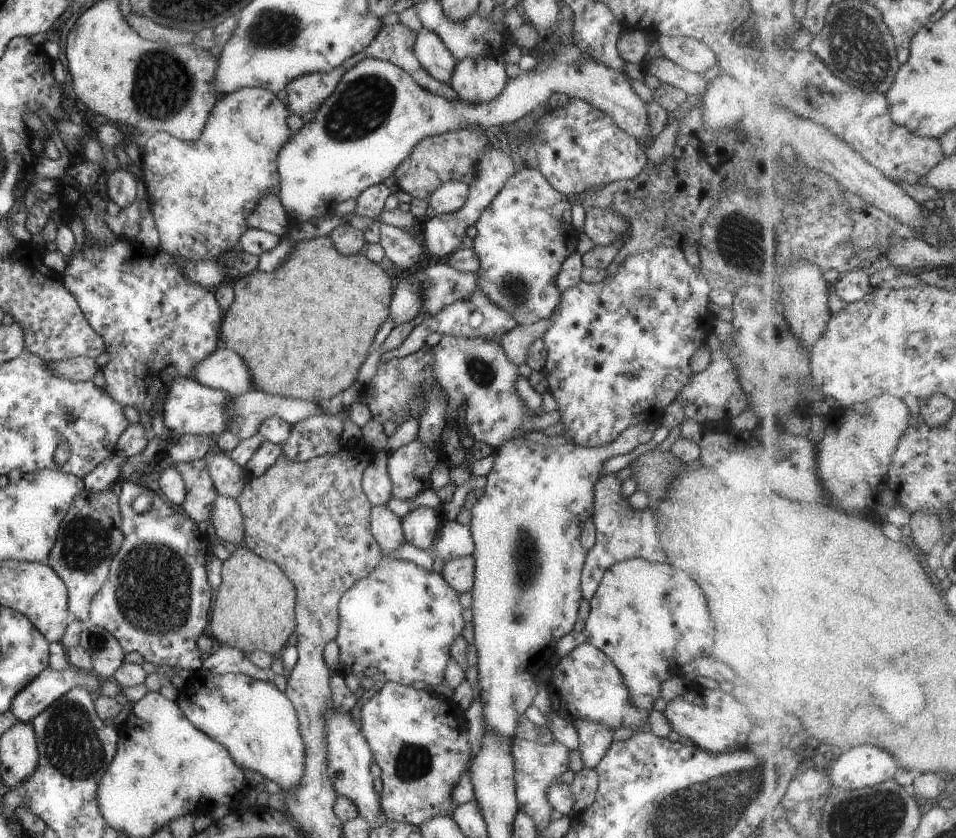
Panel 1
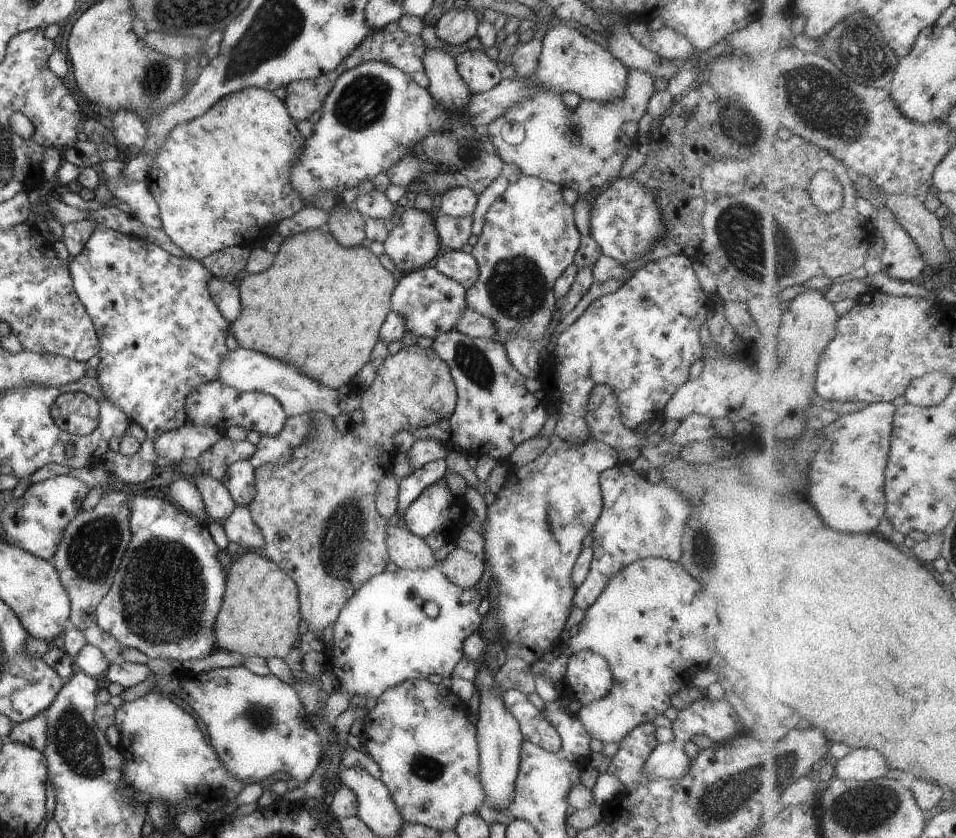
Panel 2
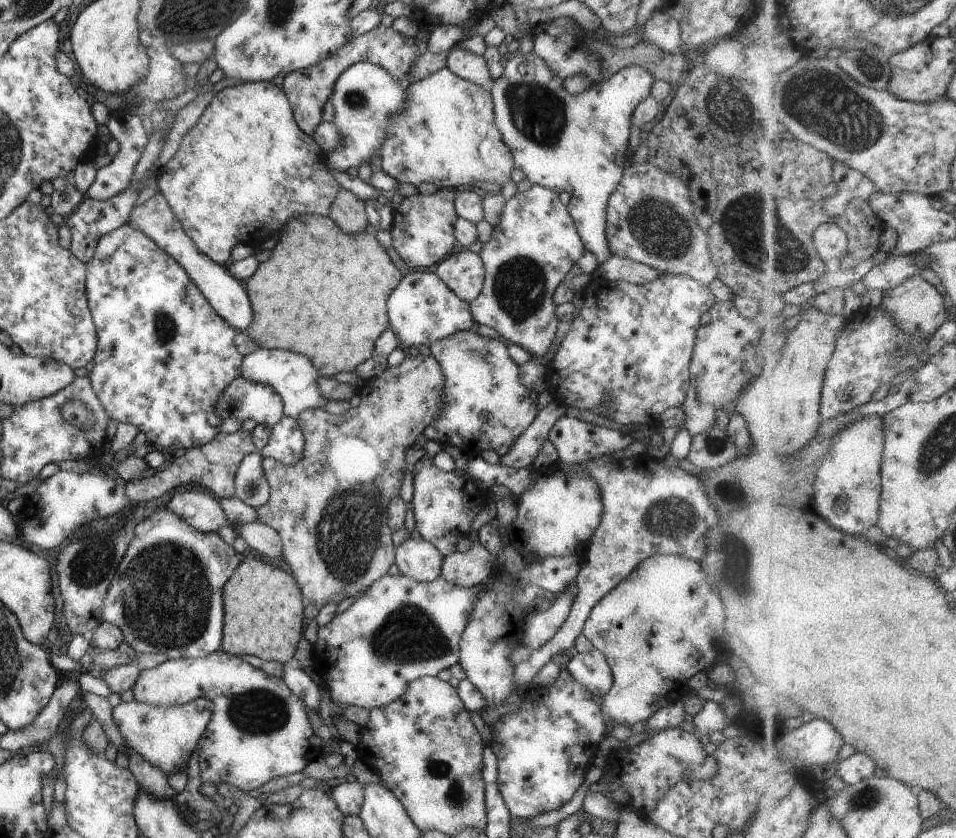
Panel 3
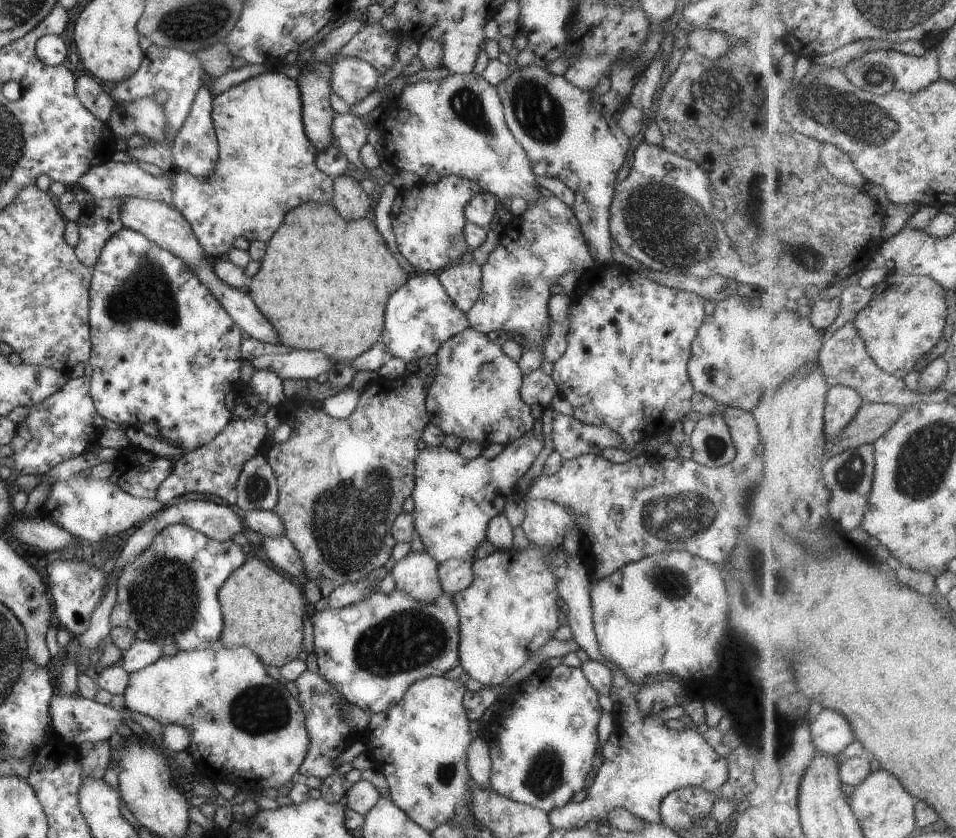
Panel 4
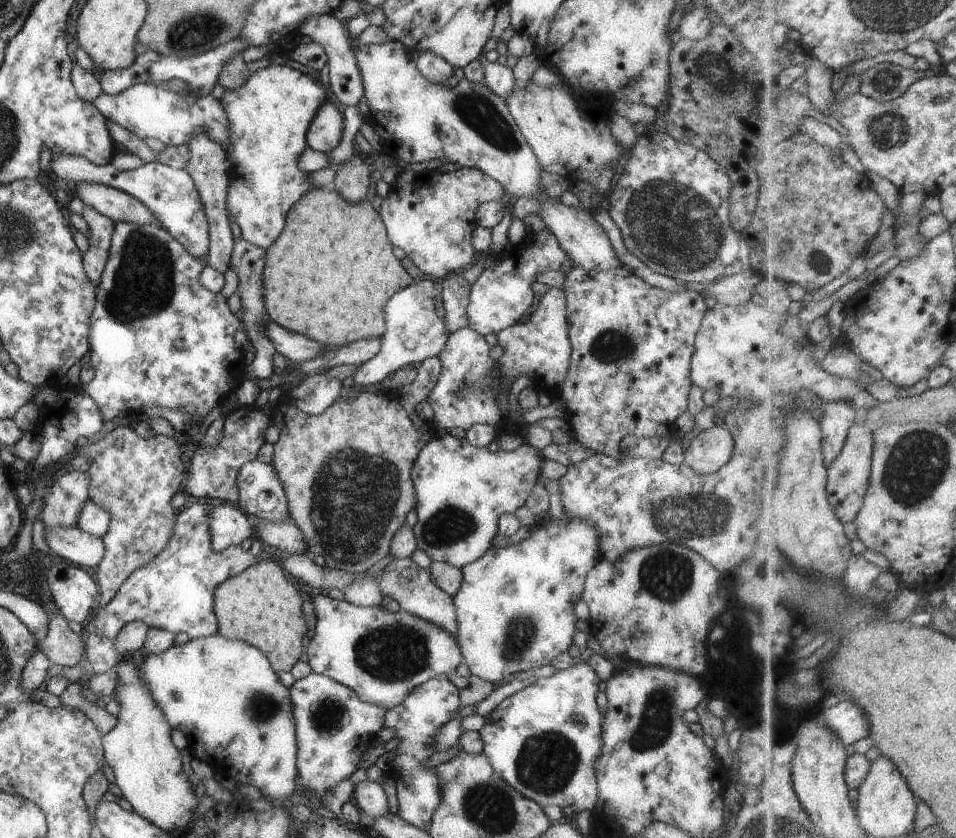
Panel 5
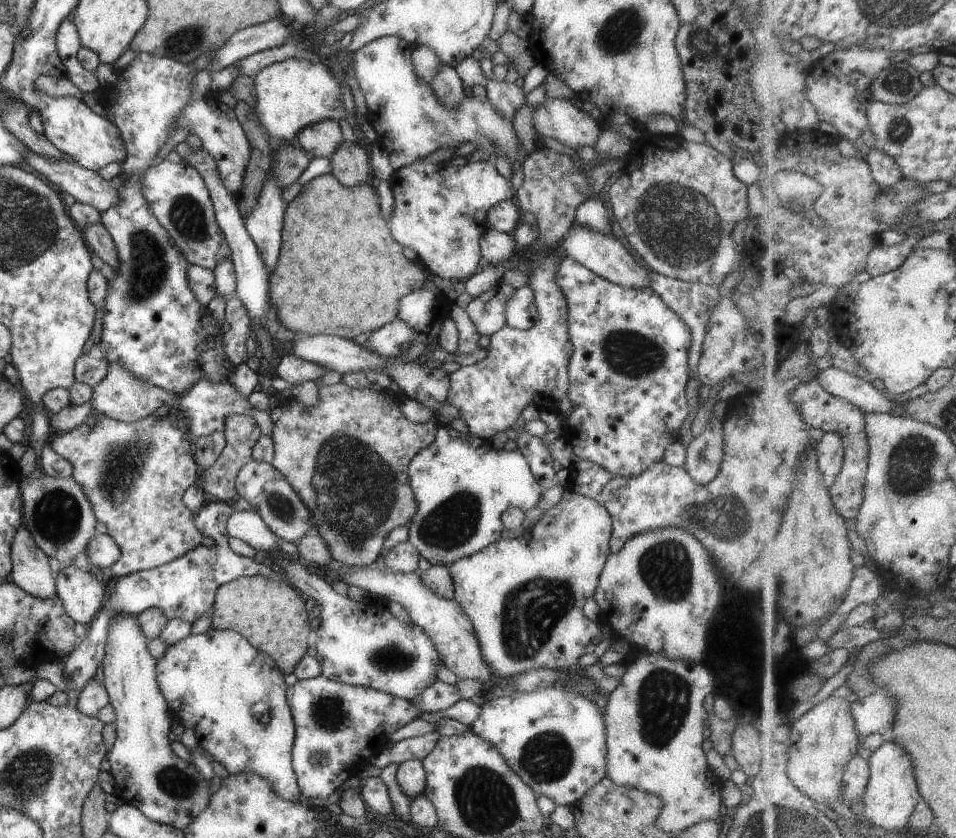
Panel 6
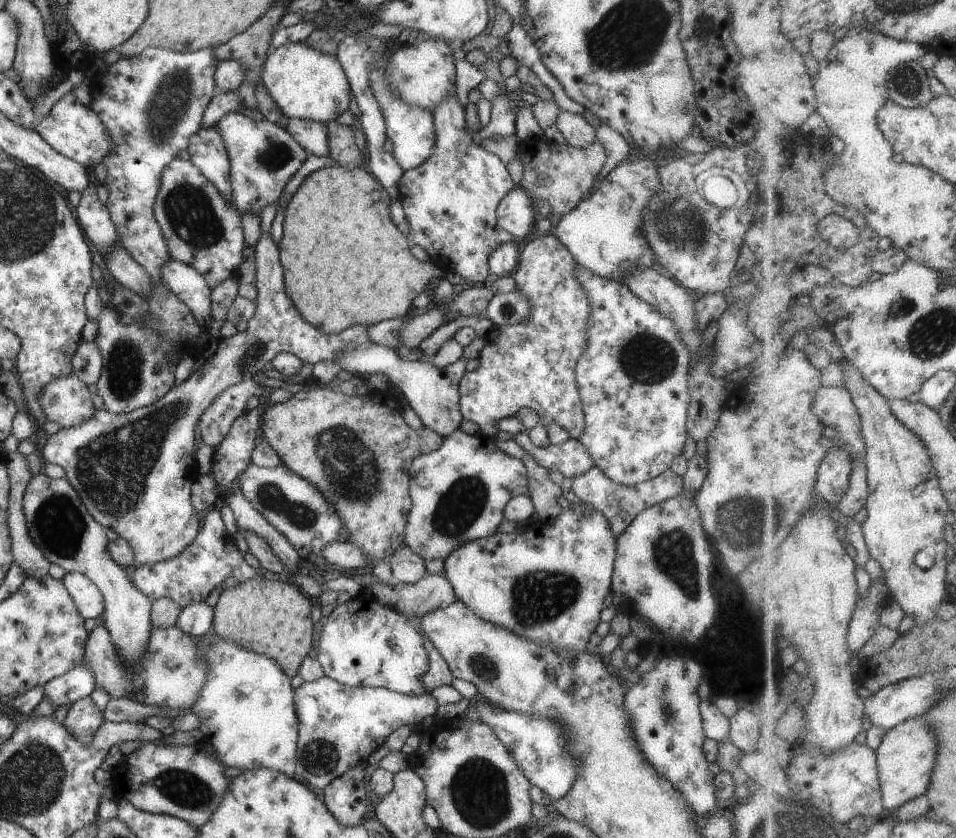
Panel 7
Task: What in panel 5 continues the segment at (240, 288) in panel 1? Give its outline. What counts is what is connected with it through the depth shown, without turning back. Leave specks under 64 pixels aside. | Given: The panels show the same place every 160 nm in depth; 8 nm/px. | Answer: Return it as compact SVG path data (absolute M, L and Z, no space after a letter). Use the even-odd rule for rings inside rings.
M313 187L293 203L287 211L277 242L273 242L265 251L262 297L269 320L285 330L320 342L327 349L361 339L380 337L385 330L383 306L387 298L413 282L411 276L401 267L400 260L391 254L391 250L393 248L387 242L381 218L373 210L369 200L363 198L361 202L351 204L334 188L327 190ZM349 240L355 242L353 248L347 244ZM301 322L305 326L301 326Z

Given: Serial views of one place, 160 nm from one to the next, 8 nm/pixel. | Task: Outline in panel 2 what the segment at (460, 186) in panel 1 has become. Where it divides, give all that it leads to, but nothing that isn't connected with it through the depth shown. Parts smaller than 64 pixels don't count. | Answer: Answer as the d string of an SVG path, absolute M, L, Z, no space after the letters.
M452 187L435 199L435 213L450 217L471 215L478 195L467 187Z

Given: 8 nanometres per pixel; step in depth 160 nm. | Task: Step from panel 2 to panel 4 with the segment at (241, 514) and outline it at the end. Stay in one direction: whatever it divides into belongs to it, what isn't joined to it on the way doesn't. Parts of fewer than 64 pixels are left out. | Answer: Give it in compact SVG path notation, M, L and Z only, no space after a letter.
M286 536L280 537L261 537L263 550L269 560L289 576L297 578L302 586L308 578L304 573L302 562L296 553L294 546Z

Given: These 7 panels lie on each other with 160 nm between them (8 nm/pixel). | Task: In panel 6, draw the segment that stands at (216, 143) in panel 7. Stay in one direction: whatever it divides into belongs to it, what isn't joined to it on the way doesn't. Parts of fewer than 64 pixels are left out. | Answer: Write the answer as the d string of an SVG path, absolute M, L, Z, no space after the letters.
M186 142L178 143L174 149L177 154L185 161L189 166L192 166L203 179L205 186L207 187L210 199L212 200L212 207L214 210L215 220L219 225L225 240L230 248L230 261L233 264L234 273L236 276L236 289L233 296L237 297L246 308L248 317L250 318L250 326L253 327L254 323L260 323L264 329L266 325L266 310L269 308L268 302L268 272L265 270L263 261L259 256L255 243L251 240L249 233L244 227L244 221L241 214L237 209L237 194L233 194L228 191L220 180L219 173L216 169L215 159L202 147L198 149L192 149Z

